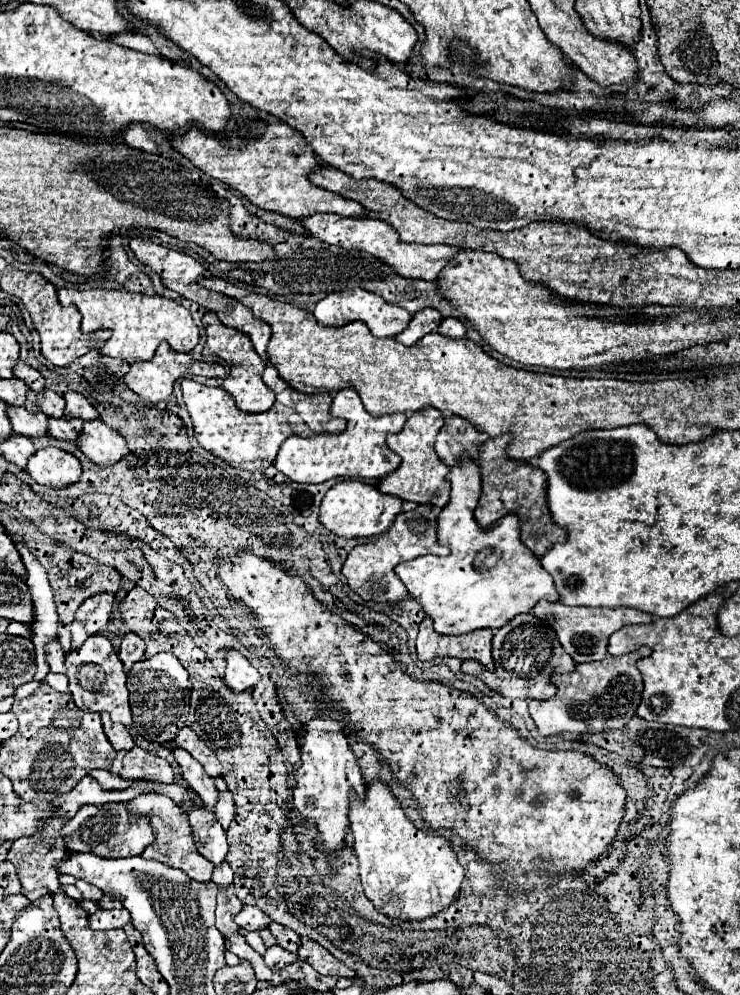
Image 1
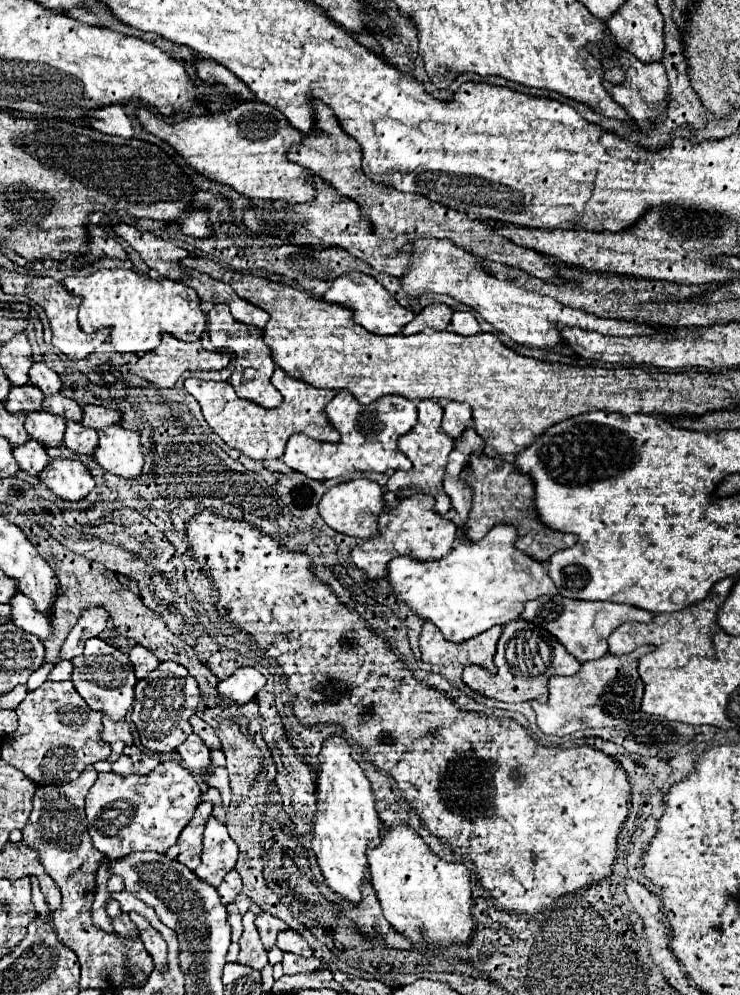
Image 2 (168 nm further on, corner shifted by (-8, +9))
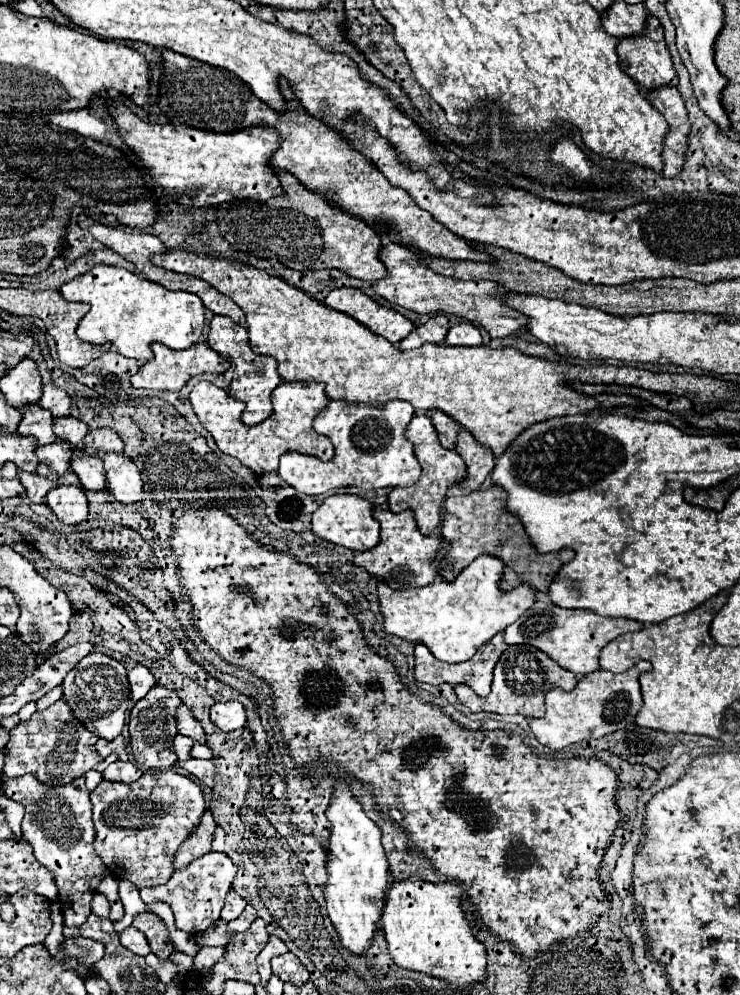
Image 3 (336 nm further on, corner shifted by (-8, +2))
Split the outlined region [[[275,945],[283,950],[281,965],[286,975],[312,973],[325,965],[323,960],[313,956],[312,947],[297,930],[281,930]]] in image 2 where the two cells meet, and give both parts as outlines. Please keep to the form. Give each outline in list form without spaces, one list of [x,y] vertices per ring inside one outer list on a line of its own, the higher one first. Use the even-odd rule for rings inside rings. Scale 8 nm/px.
[[[288,928],[281,930],[277,934],[277,940],[275,945],[283,950],[283,953],[291,953],[298,956],[309,957],[313,956],[312,947],[306,942],[302,934],[297,930]]]
[[[283,953],[281,963],[284,970],[283,973],[286,975],[312,973],[325,965],[323,960],[315,958],[315,956],[304,957],[291,953]]]

